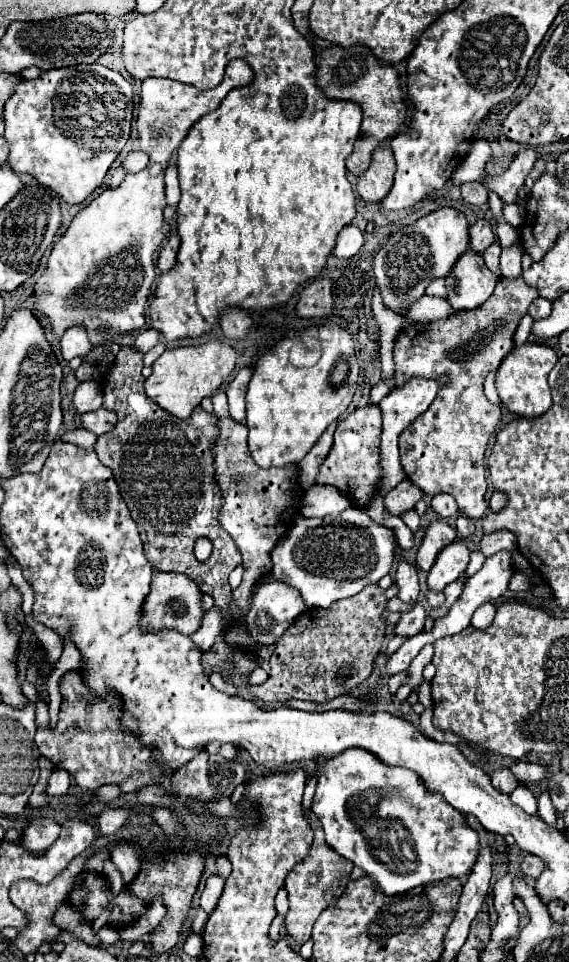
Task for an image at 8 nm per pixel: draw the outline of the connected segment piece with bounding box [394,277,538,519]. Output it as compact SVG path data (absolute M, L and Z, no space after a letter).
M522 277L500 279L492 297L482 307L474 311L458 311L448 319L432 323L416 323L406 331L400 331L394 343L396 385L402 385L412 377L448 377L428 411L410 423L398 437L400 463L406 477L428 495L452 495L460 513L470 519L480 519L488 509L484 501L488 489L484 453L500 423L500 407L486 399L482 383L488 371L498 369L502 359L512 351L516 325L528 313L528 307L536 297L538 291L526 285Z

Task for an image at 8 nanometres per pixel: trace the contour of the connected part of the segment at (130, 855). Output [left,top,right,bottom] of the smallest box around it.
[110,845,140,883]

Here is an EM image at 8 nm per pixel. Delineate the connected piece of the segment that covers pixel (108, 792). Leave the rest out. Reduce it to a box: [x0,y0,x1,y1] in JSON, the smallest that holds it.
[96,785,120,801]

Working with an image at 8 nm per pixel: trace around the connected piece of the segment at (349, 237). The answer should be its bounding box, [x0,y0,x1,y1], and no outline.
[334,225,364,257]

